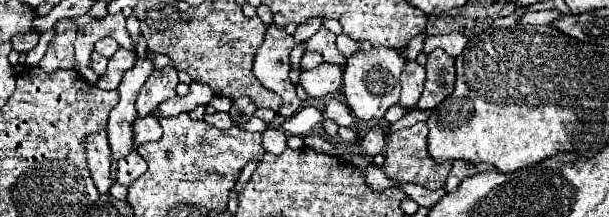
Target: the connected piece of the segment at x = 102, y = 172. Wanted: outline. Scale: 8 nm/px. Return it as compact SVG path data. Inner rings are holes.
M101 129L99 133L87 135L85 151L87 151L87 165L95 181L95 187L99 189L99 193L107 193L111 187L111 175L109 175L111 149L107 143L107 131Z

